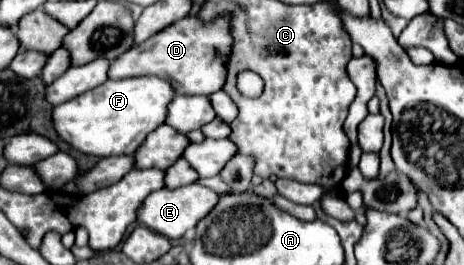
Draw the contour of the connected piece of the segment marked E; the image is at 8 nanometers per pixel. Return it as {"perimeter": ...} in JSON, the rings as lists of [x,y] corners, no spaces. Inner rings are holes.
{"perimeter":[[[191,183],[185,187],[177,187],[177,189],[159,189],[155,193],[151,193],[143,207],[139,209],[139,223],[143,223],[145,227],[153,229],[155,233],[161,233],[169,239],[181,239],[189,229],[193,229],[215,205],[219,203],[219,195],[215,191],[211,191],[205,185],[199,183]]]}

